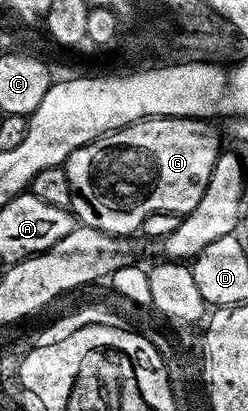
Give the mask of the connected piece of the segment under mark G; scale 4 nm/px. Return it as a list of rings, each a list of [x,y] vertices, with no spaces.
[[[147,118],[143,122],[133,122],[122,130],[113,130],[110,134],[104,134],[102,138],[97,138],[94,142],[87,143],[83,148],[71,152],[71,156],[65,161],[64,168],[67,172],[67,180],[71,180],[71,200],[73,201],[71,210],[75,215],[76,221],[80,225],[90,226],[108,234],[133,236],[140,231],[141,226],[147,220],[147,216],[151,216],[152,214],[184,216],[192,212],[199,204],[199,200],[211,180],[213,165],[219,153],[216,136],[209,134],[209,130],[205,126],[208,125],[205,125],[196,118]]]

